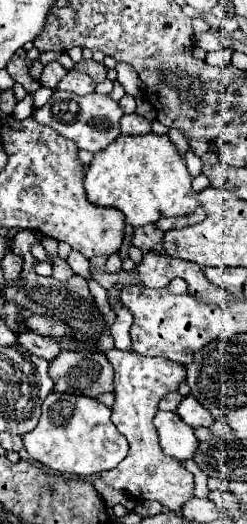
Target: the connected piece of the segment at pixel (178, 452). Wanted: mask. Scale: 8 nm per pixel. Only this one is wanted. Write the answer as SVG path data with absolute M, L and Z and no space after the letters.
M159 410L155 414L153 420L157 434L159 434L159 444L163 454L177 458L177 460L185 460L185 458L193 458L195 448L197 448L197 438L193 434L193 428L187 426L177 412L165 412Z

